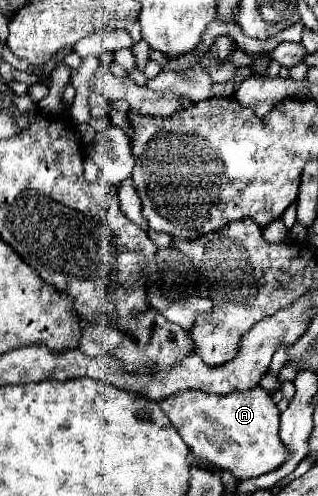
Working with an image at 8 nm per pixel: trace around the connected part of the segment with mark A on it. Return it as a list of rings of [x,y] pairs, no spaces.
[[[261,386],[231,392],[225,396],[209,396],[185,390],[159,402],[171,424],[177,426],[181,438],[191,448],[197,462],[205,462],[219,470],[231,472],[237,480],[247,480],[275,470],[287,456],[279,440],[279,410],[271,394]]]

